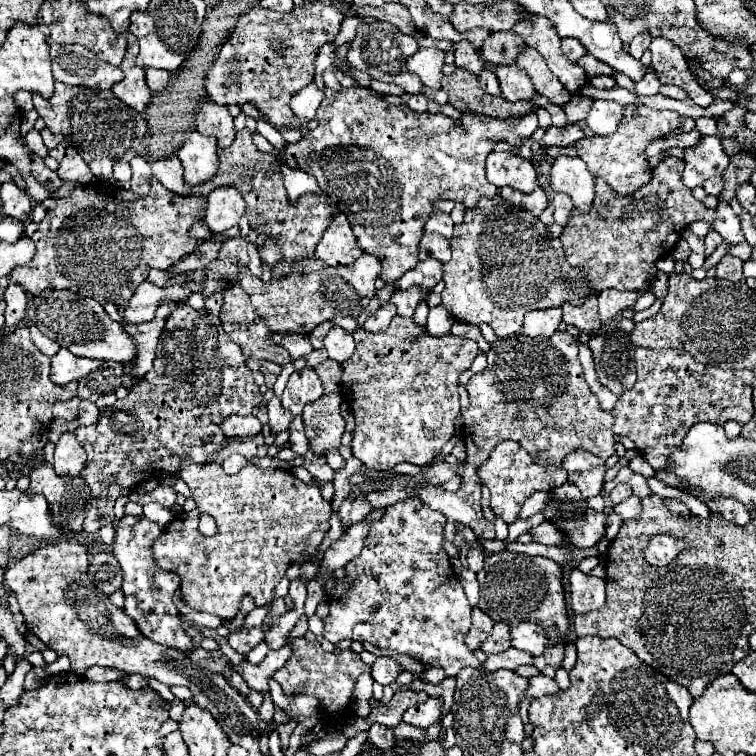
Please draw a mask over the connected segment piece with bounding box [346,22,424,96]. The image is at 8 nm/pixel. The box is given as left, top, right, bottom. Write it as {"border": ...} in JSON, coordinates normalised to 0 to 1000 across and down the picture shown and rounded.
{"border":[[[484,29],[474,37],[466,58],[463,58],[463,69],[458,74],[458,79],[479,93],[487,95],[492,103],[497,106],[508,106],[508,108],[521,108],[526,114],[532,114],[537,119],[537,124],[556,124],[558,122],[558,108],[550,103],[550,98],[540,98],[540,93],[534,93],[534,82],[542,71],[548,71],[553,66],[553,58],[545,48],[540,45],[529,45],[529,40],[524,40],[524,34],[513,32],[513,29]]]}

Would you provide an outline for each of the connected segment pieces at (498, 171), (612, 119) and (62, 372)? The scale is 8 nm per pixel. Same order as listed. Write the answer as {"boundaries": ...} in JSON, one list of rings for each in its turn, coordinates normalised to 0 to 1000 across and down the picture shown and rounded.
{"boundaries":[[[[651,201],[643,212],[643,235],[653,246],[677,246],[690,254],[704,254],[709,246],[709,222],[701,212],[677,201]]],[[[788,132],[778,148],[775,164],[786,177],[810,177],[823,156],[823,140],[807,132]]],[[[79,460],[74,471],[69,471],[69,487],[66,487],[66,500],[74,505],[74,511],[85,511],[90,505],[111,500],[119,489],[130,487],[132,479],[116,476],[116,474],[103,474],[93,463]]]]}

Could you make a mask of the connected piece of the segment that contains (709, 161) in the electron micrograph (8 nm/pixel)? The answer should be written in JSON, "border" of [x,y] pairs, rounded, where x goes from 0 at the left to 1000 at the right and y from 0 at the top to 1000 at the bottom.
{"border":[[[929,180],[921,193],[905,198],[905,243],[910,249],[931,246],[931,241],[942,233],[955,233],[966,206],[958,201],[955,188],[950,180]]]}

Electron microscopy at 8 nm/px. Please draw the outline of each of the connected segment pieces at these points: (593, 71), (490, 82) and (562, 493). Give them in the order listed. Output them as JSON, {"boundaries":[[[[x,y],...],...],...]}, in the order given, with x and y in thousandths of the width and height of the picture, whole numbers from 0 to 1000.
{"boundaries":[[[[775,71],[775,77],[767,77],[762,85],[765,85],[765,87],[770,87],[770,90],[775,93],[778,106],[780,106],[780,103],[786,103],[786,101],[796,101],[796,98],[802,98],[802,101],[812,101],[812,93],[810,93],[804,85],[799,85],[799,82],[788,79],[788,77],[786,77],[786,74],[780,74],[780,71]]],[[[640,93],[635,101],[632,101],[632,108],[638,114],[638,119],[643,124],[651,124],[651,127],[659,127],[661,124],[661,111],[659,111],[659,103],[653,95],[648,93]]],[[[751,638],[730,648],[730,661],[720,672],[722,688],[733,690],[751,706],[751,714],[762,725],[788,722],[802,709],[804,685],[810,677],[792,677],[778,672],[762,643]]]]}

